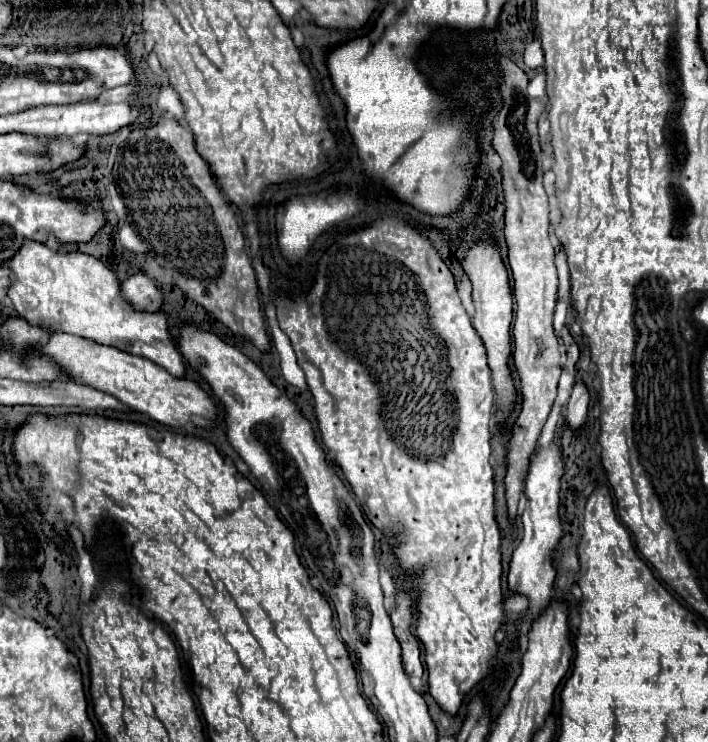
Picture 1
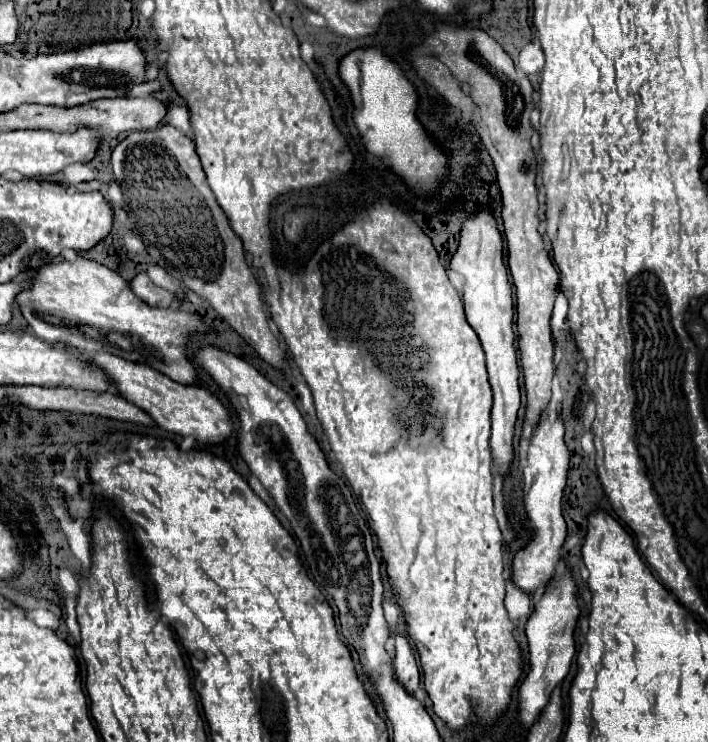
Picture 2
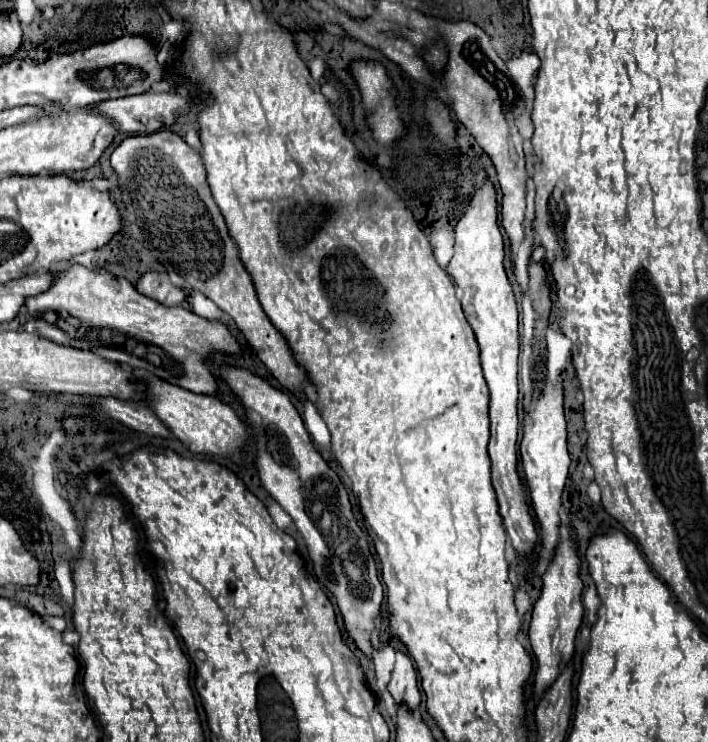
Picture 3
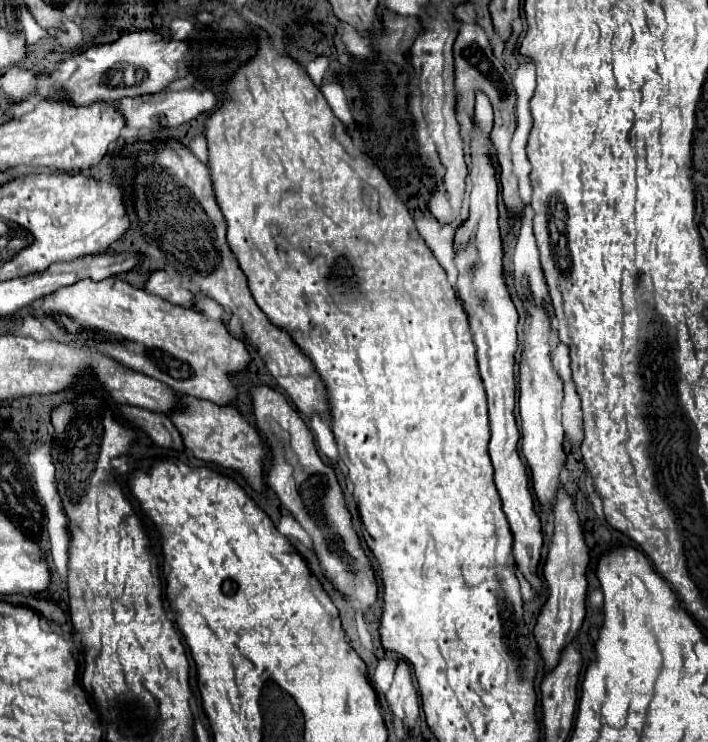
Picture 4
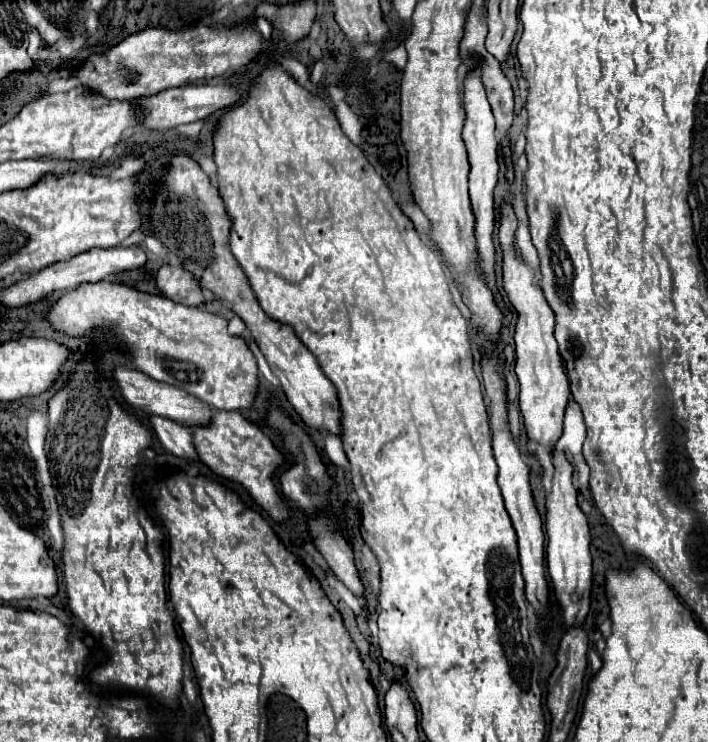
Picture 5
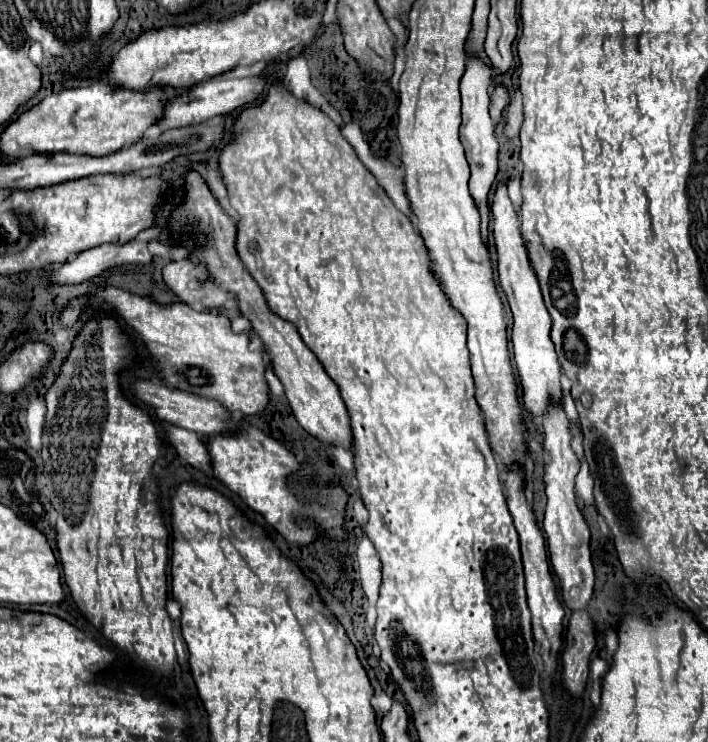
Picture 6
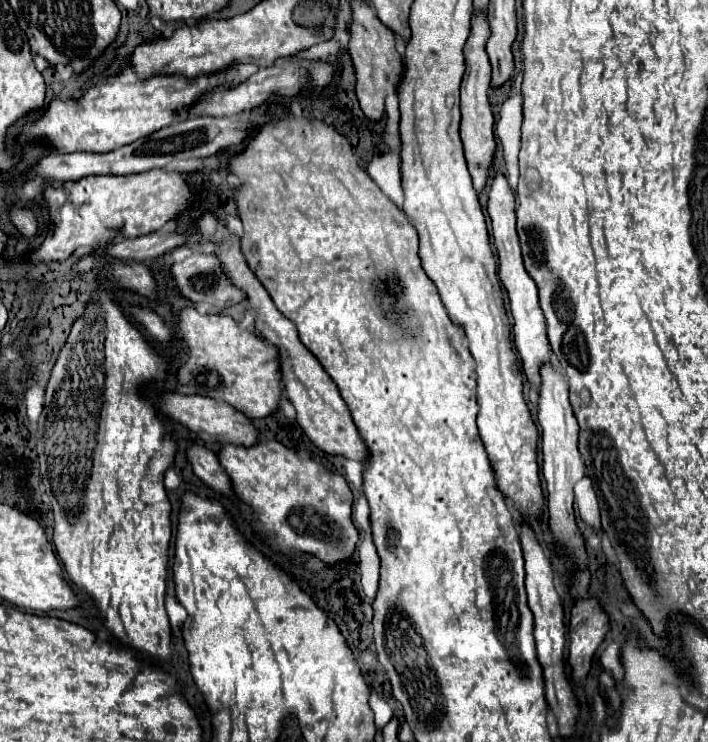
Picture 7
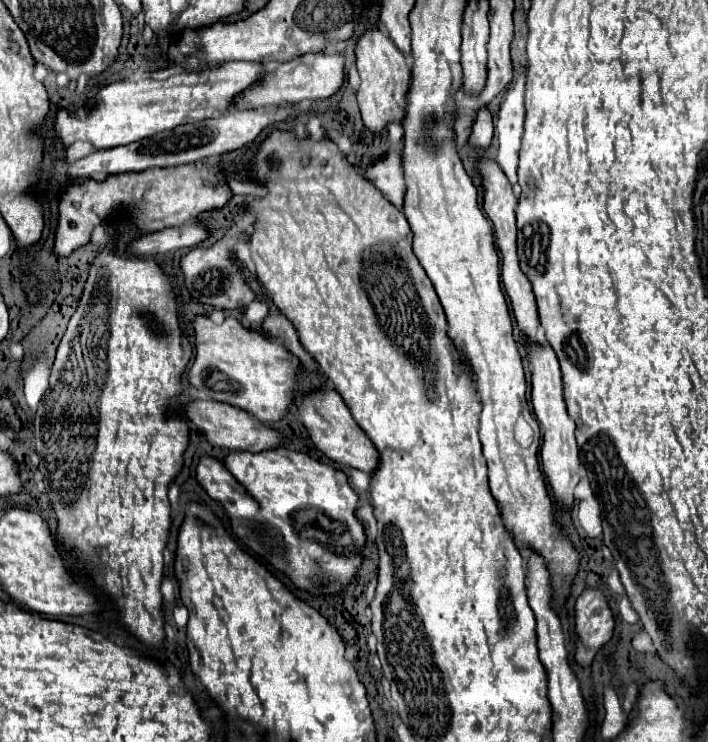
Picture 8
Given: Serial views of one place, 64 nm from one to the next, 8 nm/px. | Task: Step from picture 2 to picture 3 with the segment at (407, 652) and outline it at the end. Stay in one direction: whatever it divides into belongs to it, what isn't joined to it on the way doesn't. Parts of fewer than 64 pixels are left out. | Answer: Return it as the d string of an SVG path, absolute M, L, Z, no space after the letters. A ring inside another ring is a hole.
M396 650L396 664L392 670L392 680L388 682L388 692L392 694L394 702L408 702L412 710L420 702L420 688L418 688L418 672L412 666L410 656L404 650Z

